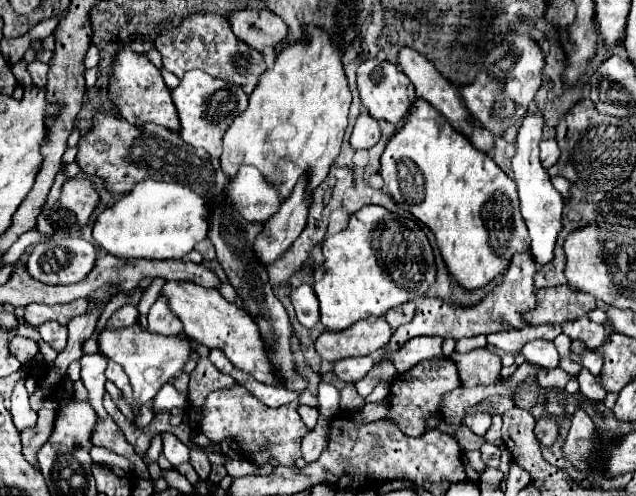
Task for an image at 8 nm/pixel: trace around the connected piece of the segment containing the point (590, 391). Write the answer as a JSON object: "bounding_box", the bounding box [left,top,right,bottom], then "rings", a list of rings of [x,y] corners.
{"bounding_box":[580,369,606,401],"rings":[[[584,369],[580,375],[582,375],[582,379],[580,379],[580,391],[582,391],[586,397],[594,399],[594,401],[604,401],[606,391],[604,391],[604,389],[598,385],[598,381],[588,373],[588,369]]]}

